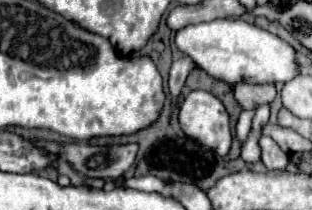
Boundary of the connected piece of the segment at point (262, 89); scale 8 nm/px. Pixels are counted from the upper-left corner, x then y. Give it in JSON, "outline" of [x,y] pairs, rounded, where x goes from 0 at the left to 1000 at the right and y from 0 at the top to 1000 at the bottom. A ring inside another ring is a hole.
{"outline":[[[750,405],[750,462],[776,519],[821,519],[833,500],[859,500],[885,462],[878,405]]]}

